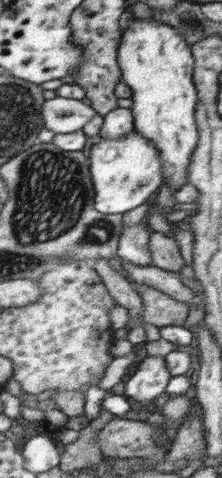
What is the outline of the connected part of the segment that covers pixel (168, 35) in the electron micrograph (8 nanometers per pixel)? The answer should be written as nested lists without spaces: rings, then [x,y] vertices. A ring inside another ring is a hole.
[[[133,16],[133,18],[129,21],[123,23],[122,34],[121,34],[121,42],[119,43],[119,48],[117,51],[117,62],[122,74],[123,82],[126,85],[129,85],[132,88],[132,107],[131,112],[134,116],[135,123],[135,131],[139,134],[142,134],[142,137],[146,137],[147,140],[155,143],[156,149],[159,151],[159,156],[162,160],[162,171],[165,177],[165,181],[163,181],[163,185],[160,187],[160,190],[156,192],[156,195],[151,199],[150,203],[152,205],[153,211],[160,212],[163,216],[170,214],[170,212],[178,211],[180,208],[184,207],[178,204],[176,200],[174,200],[174,193],[180,189],[181,185],[188,184],[187,180],[187,169],[190,161],[190,156],[194,151],[194,148],[198,143],[198,130],[195,122],[195,111],[197,104],[197,91],[193,82],[193,65],[194,65],[193,53],[191,52],[190,44],[182,37],[182,34],[179,34],[172,26],[165,24],[164,22],[149,19],[139,19]]]

